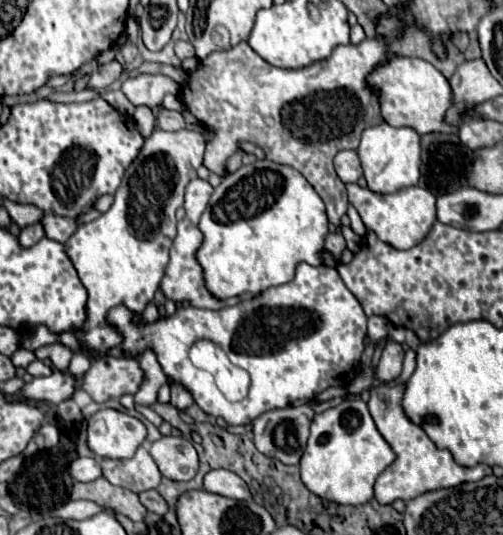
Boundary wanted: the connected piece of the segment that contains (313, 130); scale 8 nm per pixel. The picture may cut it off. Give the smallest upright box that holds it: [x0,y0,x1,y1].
[181,39,389,227]

